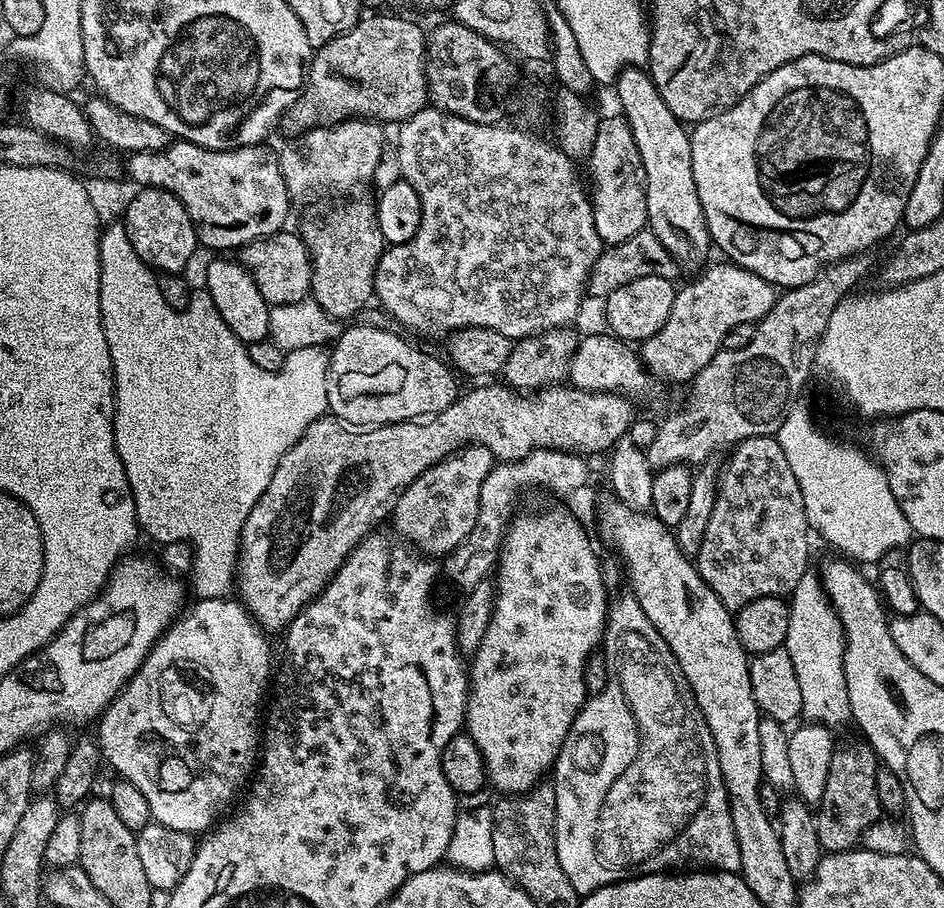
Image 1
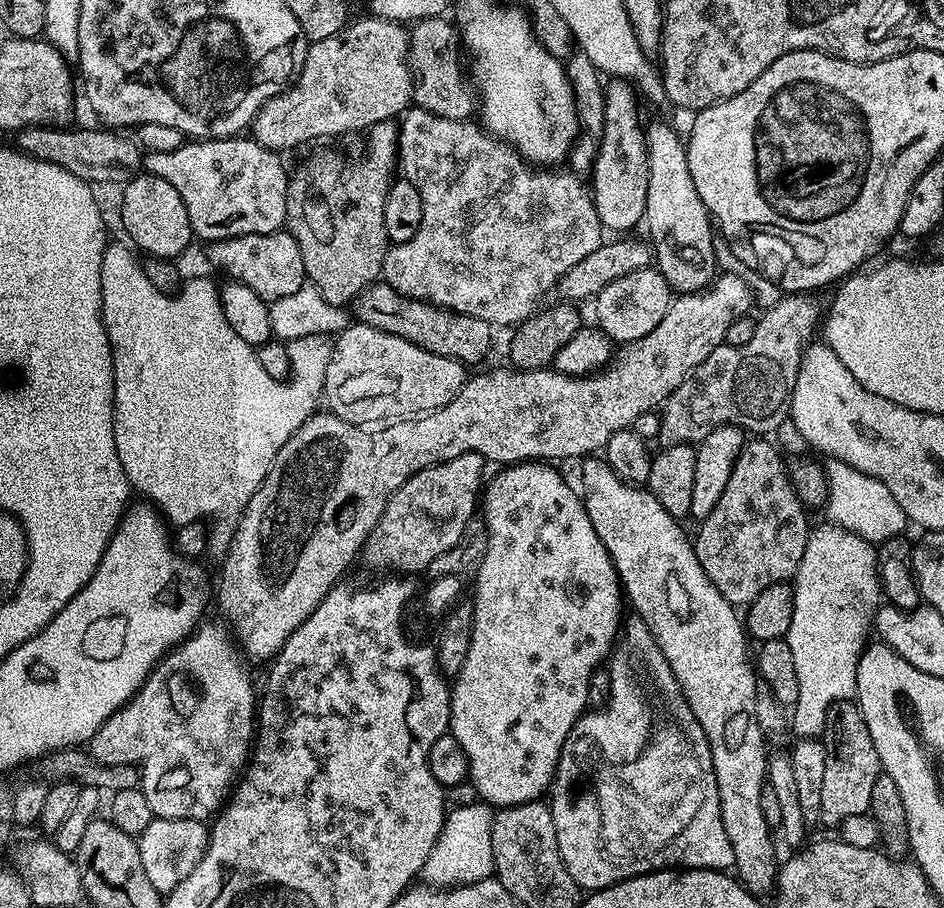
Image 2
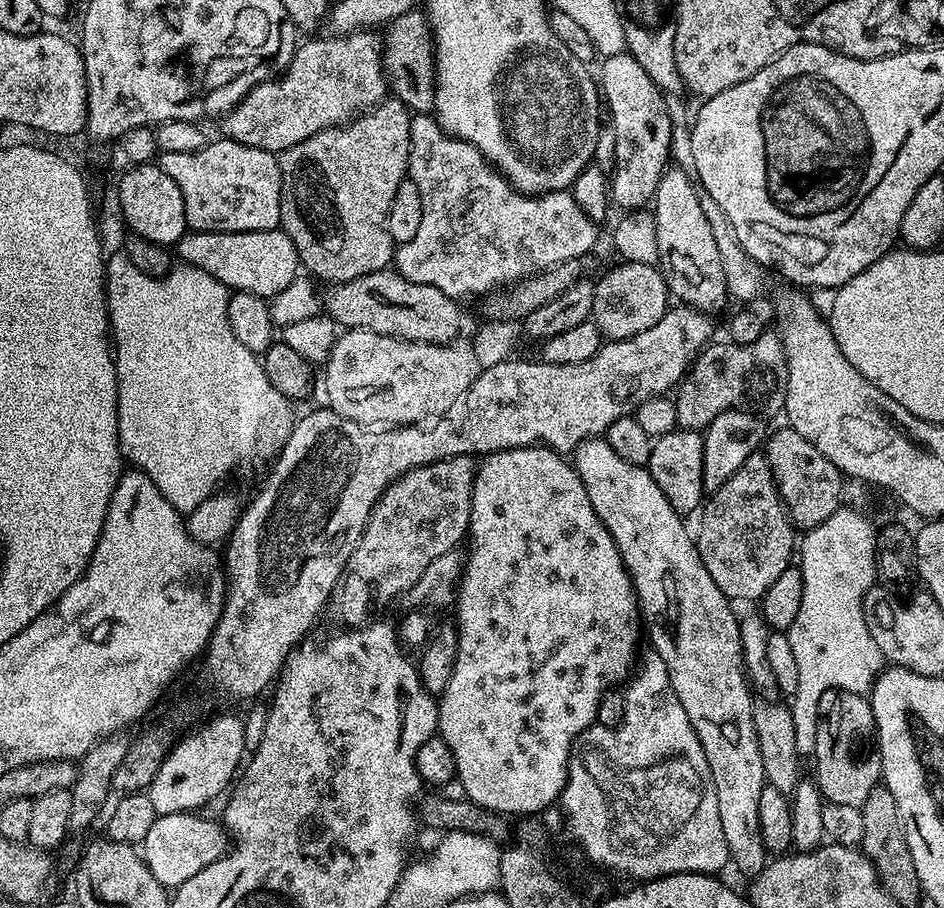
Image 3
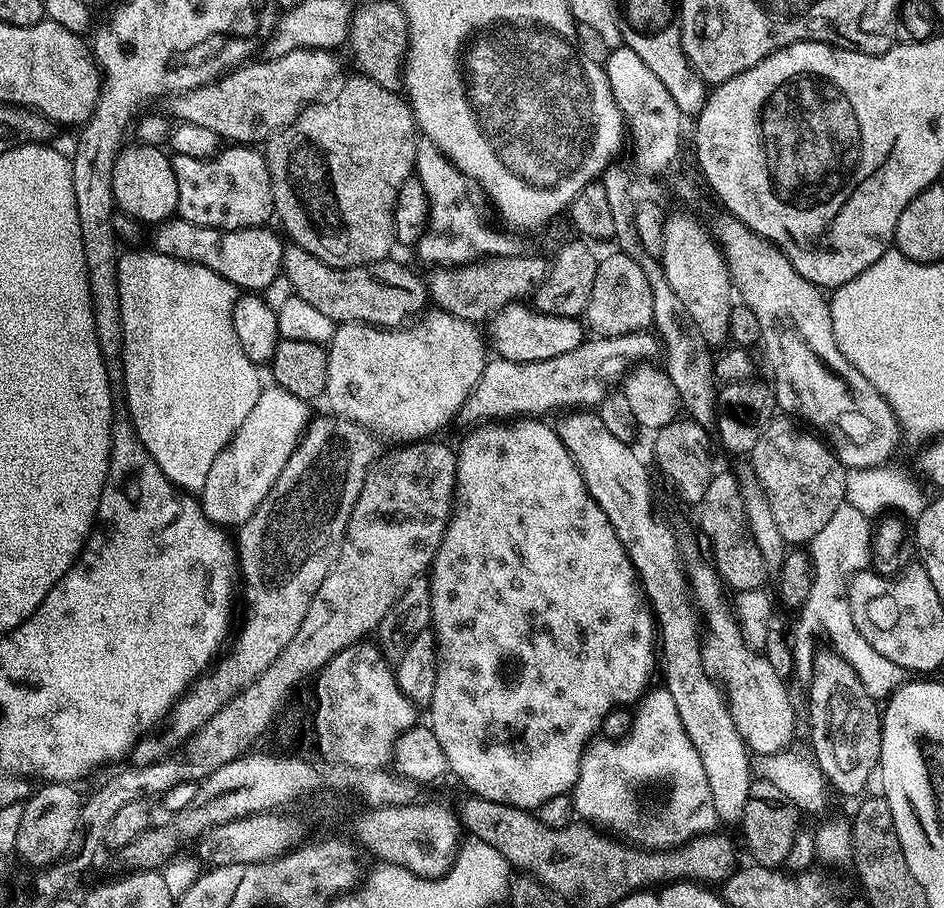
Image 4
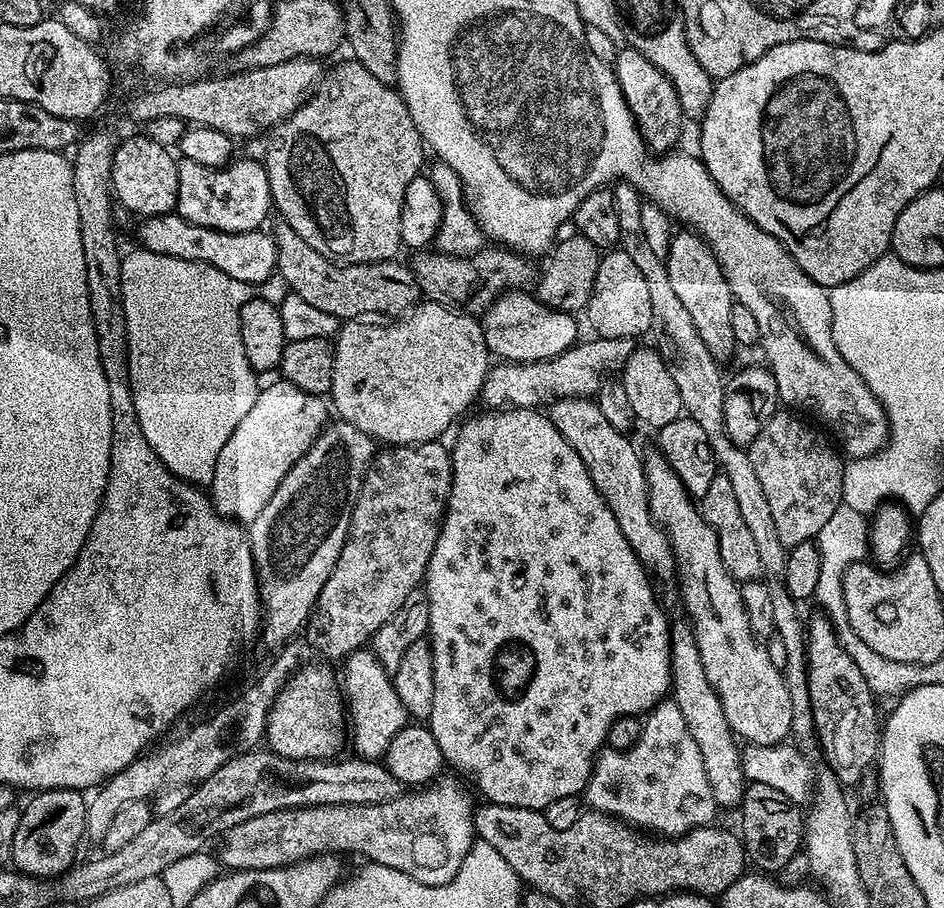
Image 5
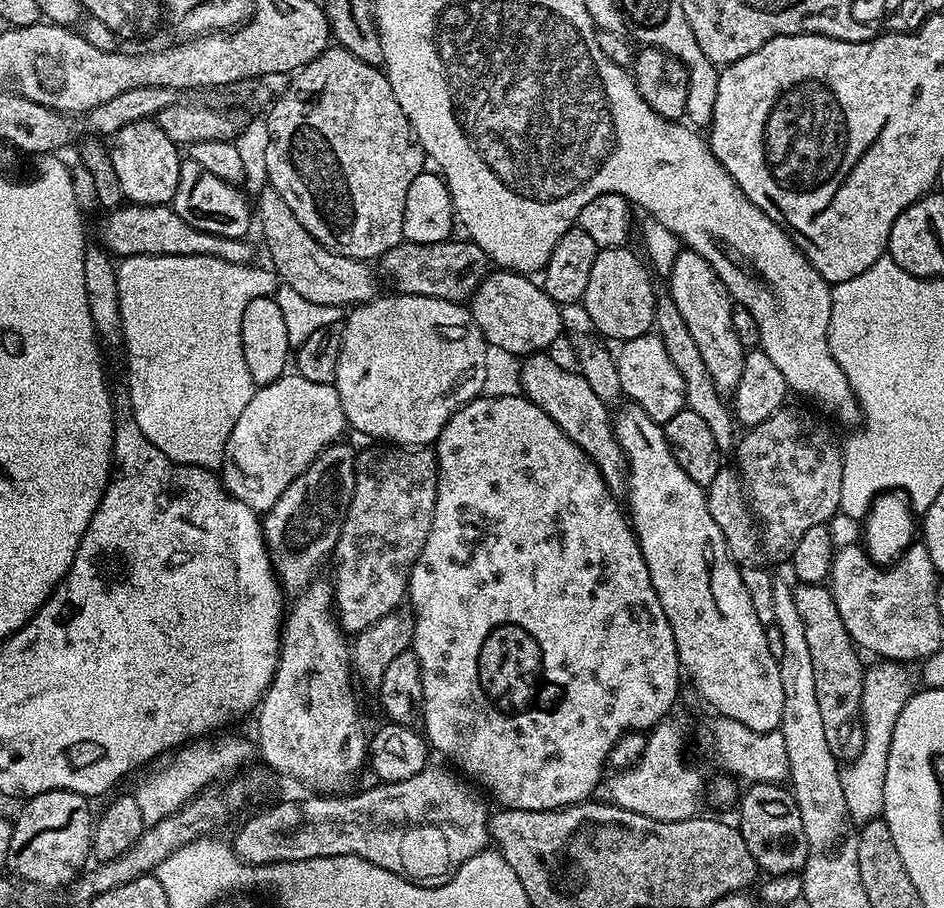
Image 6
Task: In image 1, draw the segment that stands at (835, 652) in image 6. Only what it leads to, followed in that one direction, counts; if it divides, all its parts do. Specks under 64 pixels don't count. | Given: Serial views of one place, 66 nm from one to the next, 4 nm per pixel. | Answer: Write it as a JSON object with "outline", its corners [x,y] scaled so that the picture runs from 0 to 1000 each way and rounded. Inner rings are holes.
{"outline":[[[910,818],[887,823],[879,839],[875,868],[862,899],[867,927],[874,939],[894,938],[908,933],[912,928],[912,916],[934,899],[928,869],[930,834],[923,819]]]}

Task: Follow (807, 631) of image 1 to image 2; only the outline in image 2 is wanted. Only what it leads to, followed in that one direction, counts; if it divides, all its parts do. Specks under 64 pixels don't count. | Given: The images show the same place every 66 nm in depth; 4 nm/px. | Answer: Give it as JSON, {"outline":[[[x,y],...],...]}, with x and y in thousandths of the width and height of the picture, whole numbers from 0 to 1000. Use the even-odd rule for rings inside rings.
{"outline":[[[873,575],[870,581],[861,580],[857,585],[854,606],[850,606],[850,619],[845,619],[845,628],[838,644],[841,676],[837,681],[833,704],[841,725],[841,738],[845,742],[845,769],[837,784],[837,802],[840,807],[844,806],[846,814],[859,815],[872,807],[877,796],[879,778],[901,772],[906,768],[907,735],[911,719],[917,713],[915,687],[911,684],[911,656],[924,656],[932,652],[929,605],[899,581]]]}

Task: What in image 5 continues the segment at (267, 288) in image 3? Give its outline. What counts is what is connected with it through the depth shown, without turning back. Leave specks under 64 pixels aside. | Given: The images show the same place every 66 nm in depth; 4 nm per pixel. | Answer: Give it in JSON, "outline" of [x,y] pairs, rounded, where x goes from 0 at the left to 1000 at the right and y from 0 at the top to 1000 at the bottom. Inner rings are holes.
{"outline":[[[190,236],[158,238],[149,241],[148,264],[151,276],[179,281],[180,284],[196,285],[198,289],[220,290],[235,297],[244,306],[274,315],[293,298],[292,268],[283,254],[236,256],[218,249],[210,249]]]}

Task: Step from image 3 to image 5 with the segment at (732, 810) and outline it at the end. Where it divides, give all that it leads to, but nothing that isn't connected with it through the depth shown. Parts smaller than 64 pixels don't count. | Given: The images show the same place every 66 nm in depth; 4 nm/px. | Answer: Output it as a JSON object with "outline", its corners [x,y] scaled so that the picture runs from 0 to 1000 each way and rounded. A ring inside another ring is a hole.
{"outline":[[[594,436],[579,446],[581,464],[604,487],[604,491],[617,504],[633,544],[646,557],[646,566],[655,573],[663,597],[678,616],[678,620],[696,640],[708,639],[717,633],[716,609],[708,598],[702,581],[686,565],[686,532],[682,526],[682,509],[679,499],[674,499],[672,490],[662,477],[650,474],[646,464],[638,456],[630,439],[621,436]],[[725,685],[713,686],[710,699],[712,702],[711,770],[716,772],[718,782],[722,782],[722,791],[727,791],[727,800],[735,817],[739,817],[739,826],[748,844],[748,857],[752,861],[752,870],[760,887],[764,891],[775,889],[779,891],[785,884],[790,867],[788,847],[784,844],[785,820],[775,803],[771,801],[769,786],[765,786],[765,773],[748,747],[748,738],[744,738],[744,725],[739,720],[732,691]]]}

